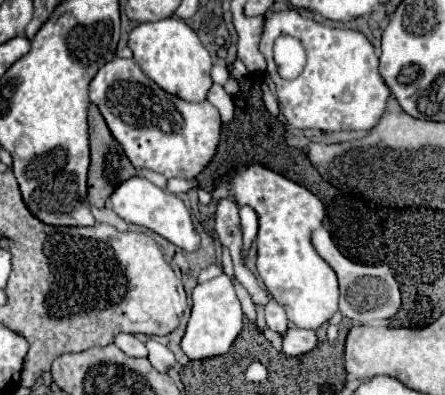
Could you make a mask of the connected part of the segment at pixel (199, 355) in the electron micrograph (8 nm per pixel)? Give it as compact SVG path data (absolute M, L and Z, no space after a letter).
M221 274L205 284L195 286L193 294L195 294L195 306L191 310L187 332L181 340L183 352L191 360L203 360L203 358L225 354L231 348L233 340L237 338L237 334L241 332L241 326L243 326L243 310L241 310L239 298L235 294L233 280L227 274Z

